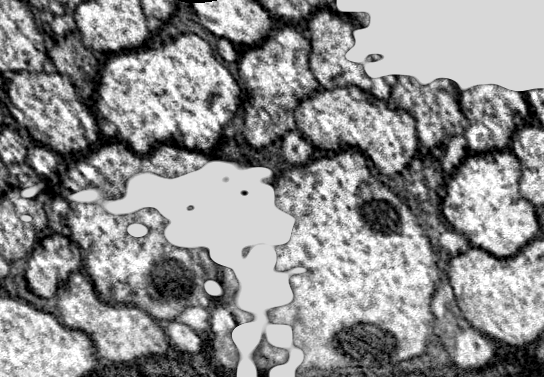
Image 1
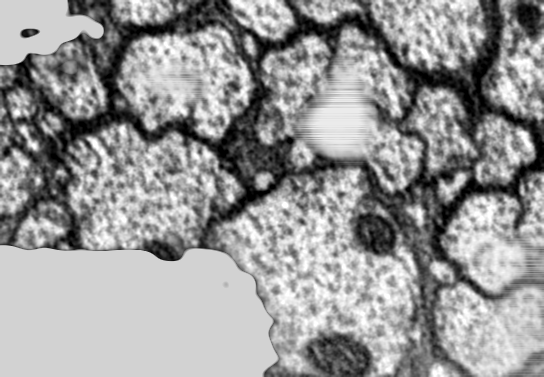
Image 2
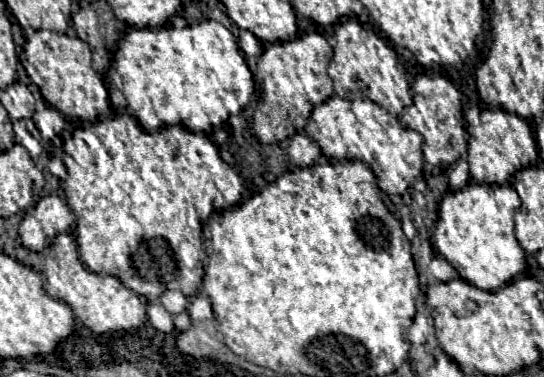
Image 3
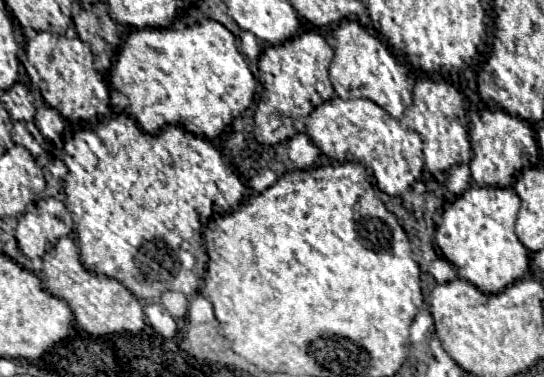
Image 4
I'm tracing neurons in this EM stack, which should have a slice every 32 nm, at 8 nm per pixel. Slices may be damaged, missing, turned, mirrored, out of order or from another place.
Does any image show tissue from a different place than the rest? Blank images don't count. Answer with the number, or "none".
none

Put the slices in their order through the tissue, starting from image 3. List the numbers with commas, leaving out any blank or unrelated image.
3, 4, 1, 2

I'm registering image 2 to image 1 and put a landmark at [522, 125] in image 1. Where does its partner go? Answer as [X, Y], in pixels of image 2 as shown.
[529, 167]

